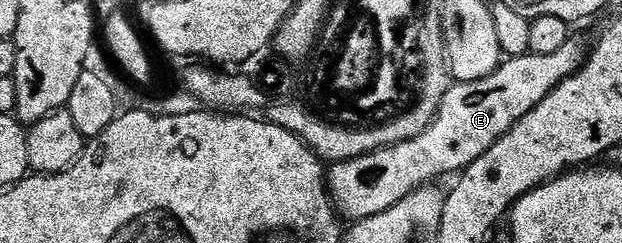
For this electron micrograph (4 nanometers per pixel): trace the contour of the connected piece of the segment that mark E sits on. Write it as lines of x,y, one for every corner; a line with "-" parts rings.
570,37
566,45
562,45
562,49
554,53
529,53
522,57
505,58
500,67
494,69
490,77
482,77
482,81
453,82
442,97
435,117
430,121
430,125
426,125
426,129
422,129
422,133
401,143
379,147
378,150
366,153
362,157
343,159
341,163
331,164
327,168
328,196
332,199
337,216
344,221
359,221
374,217
378,213
386,213
386,209
398,205
398,201
402,201
420,187
435,184
440,181
436,179
442,178
443,175
455,176
463,171
474,161
478,161
478,157
482,157
482,153
486,153
490,145
494,145
514,125
518,125
518,121
522,121
522,117
526,117
530,109
542,105
542,101
546,101
546,97
550,97
550,93
558,85
562,85
562,81
569,79
584,66
585,58
586,47
583,47
576,37

